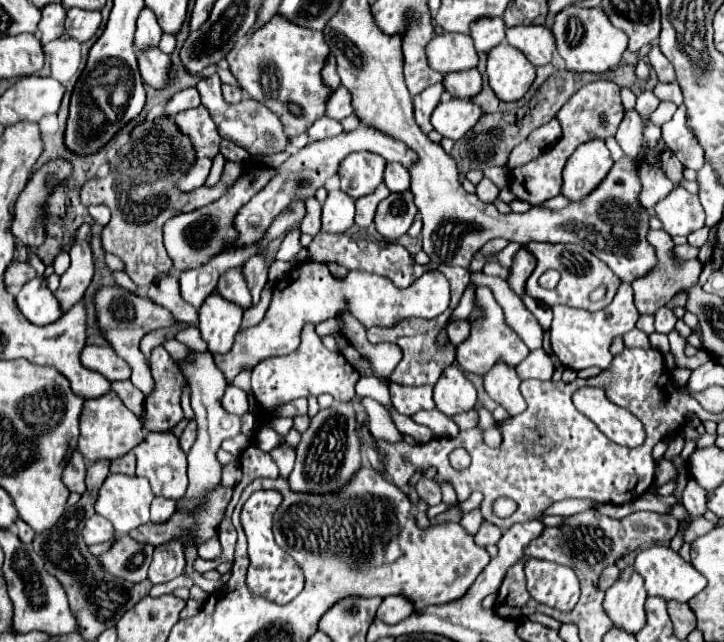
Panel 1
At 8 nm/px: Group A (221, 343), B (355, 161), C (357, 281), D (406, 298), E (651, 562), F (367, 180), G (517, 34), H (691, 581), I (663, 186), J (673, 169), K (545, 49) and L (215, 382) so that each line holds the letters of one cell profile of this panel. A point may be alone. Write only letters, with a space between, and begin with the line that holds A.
A
B F
C D
E H
G K
I
J
L

